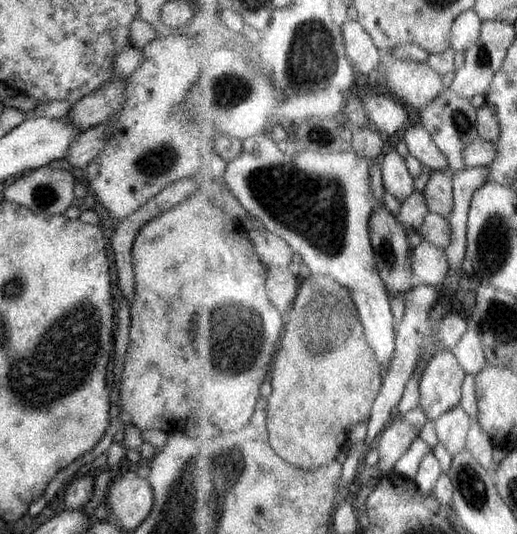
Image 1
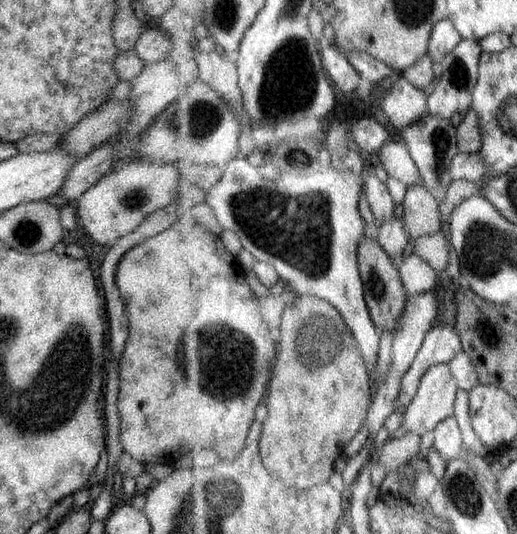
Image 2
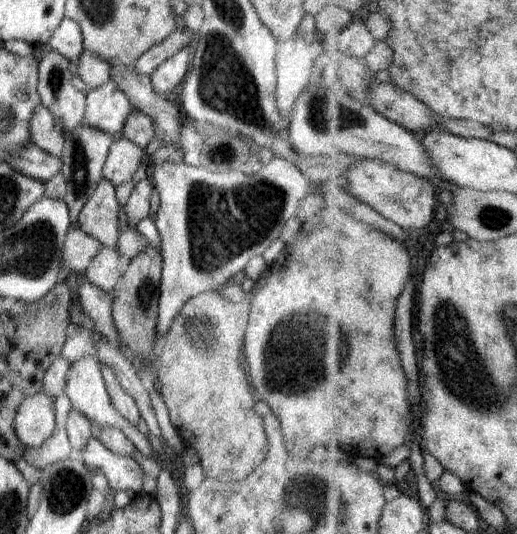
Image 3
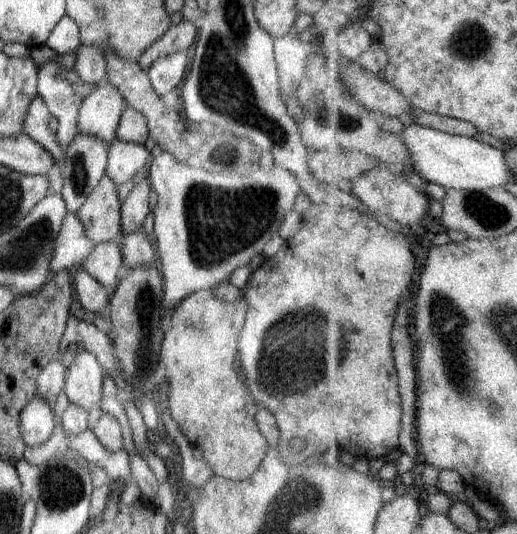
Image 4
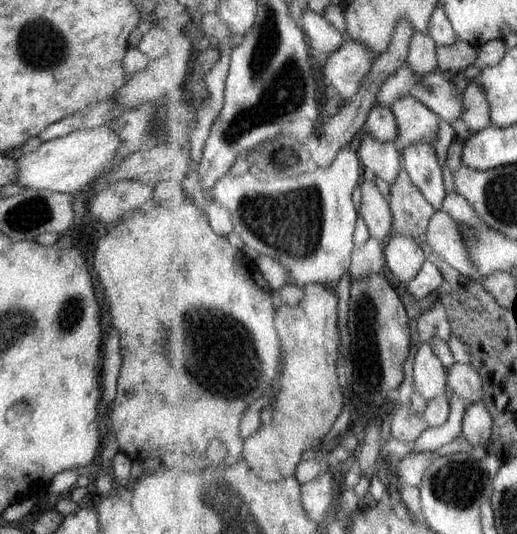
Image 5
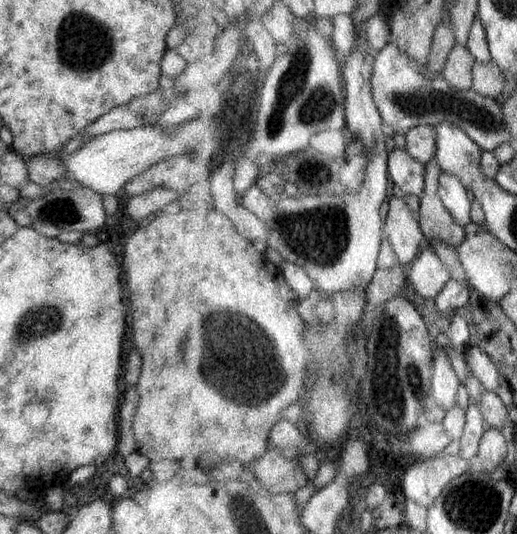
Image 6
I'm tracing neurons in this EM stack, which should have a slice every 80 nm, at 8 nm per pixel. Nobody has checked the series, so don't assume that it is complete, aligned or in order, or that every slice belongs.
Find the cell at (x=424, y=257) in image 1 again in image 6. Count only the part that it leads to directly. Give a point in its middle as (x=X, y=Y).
(x=430, y=276)

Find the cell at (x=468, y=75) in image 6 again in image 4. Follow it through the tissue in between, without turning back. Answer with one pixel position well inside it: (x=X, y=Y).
(x=88, y=66)

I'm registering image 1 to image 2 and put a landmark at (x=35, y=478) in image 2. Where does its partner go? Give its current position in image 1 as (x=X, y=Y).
(x=41, y=443)

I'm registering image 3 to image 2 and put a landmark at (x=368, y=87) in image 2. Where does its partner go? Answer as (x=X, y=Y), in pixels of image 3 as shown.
(x=147, y=86)

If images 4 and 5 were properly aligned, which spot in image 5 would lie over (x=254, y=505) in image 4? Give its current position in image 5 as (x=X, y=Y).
(x=258, y=505)

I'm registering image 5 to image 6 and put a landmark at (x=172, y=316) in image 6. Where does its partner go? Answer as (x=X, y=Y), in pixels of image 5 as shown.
(x=152, y=313)

